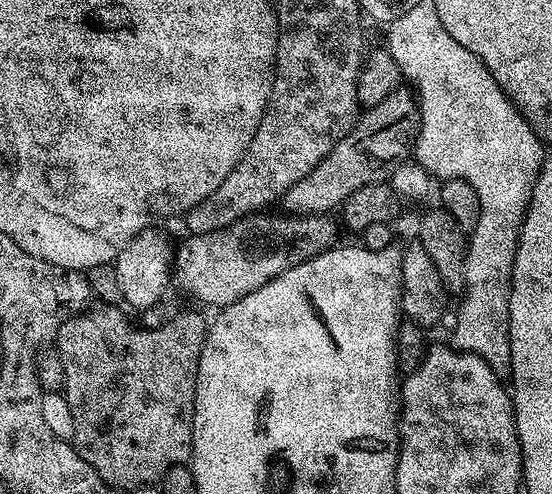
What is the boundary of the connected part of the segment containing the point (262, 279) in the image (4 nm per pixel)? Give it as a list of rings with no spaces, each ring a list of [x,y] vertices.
[[[257,213],[240,219],[231,227],[223,227],[221,231],[205,235],[189,234],[188,240],[174,251],[170,271],[175,286],[177,283],[182,294],[205,303],[211,309],[228,307],[234,301],[246,297],[246,293],[262,289],[266,281],[281,275],[286,269],[305,263],[337,242],[337,224],[332,224],[328,215],[266,216]]]

